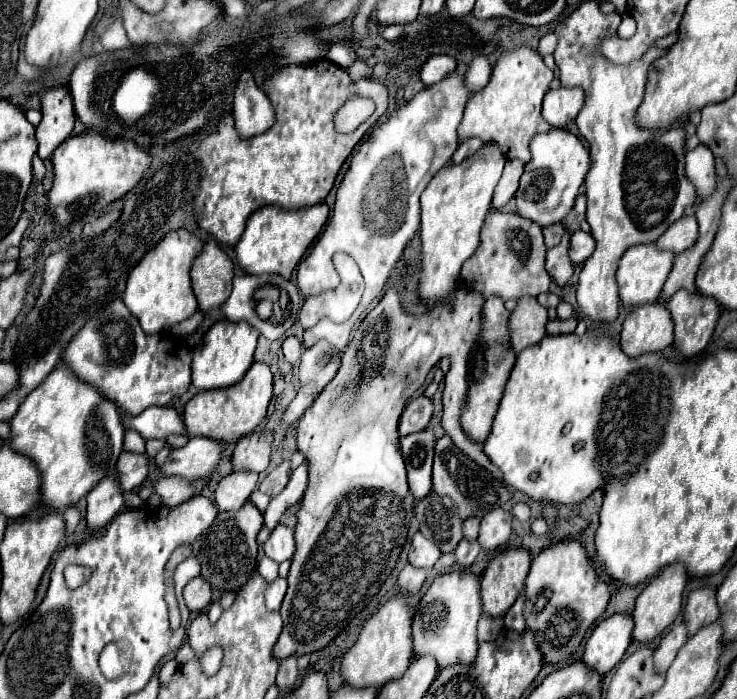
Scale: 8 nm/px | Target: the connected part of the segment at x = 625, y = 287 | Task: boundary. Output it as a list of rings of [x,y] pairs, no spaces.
[[[645,243],[645,245],[633,245],[625,251],[625,255],[619,261],[617,269],[617,285],[619,285],[619,297],[625,307],[637,307],[641,303],[653,303],[661,289],[663,283],[673,267],[675,255],[671,251],[661,251],[655,247],[655,243]]]

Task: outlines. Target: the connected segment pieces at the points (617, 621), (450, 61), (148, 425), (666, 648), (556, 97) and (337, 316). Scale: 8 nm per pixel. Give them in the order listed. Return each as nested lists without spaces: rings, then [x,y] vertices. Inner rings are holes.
[[[617,613],[603,619],[585,643],[583,663],[599,673],[611,671],[627,651],[633,633],[633,619],[627,613]]]
[[[433,55],[421,67],[421,81],[429,87],[429,85],[441,81],[453,69],[455,69],[455,59],[453,57],[449,57],[449,55]]]
[[[149,407],[141,415],[125,417],[123,423],[137,431],[145,441],[167,439],[169,435],[185,435],[185,425],[181,415],[173,407]]]
[[[679,623],[679,625],[673,625],[671,631],[661,639],[659,647],[655,649],[655,663],[657,663],[657,669],[661,673],[665,673],[671,663],[675,661],[679,649],[683,647],[683,643],[687,641],[687,627],[685,623]]]
[[[551,89],[545,95],[543,101],[543,119],[555,127],[555,129],[565,129],[583,109],[585,105],[585,95],[581,89]]]
[[[358,268],[341,278],[337,289],[321,294],[321,297],[305,297],[299,323],[303,329],[313,327],[321,317],[328,317],[336,323],[349,319],[358,306],[365,284]]]

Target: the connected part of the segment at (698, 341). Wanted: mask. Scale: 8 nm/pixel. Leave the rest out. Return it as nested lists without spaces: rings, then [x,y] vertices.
[[[681,289],[667,301],[667,309],[675,321],[673,347],[683,357],[699,355],[707,347],[719,319],[721,309],[717,301],[701,293]]]

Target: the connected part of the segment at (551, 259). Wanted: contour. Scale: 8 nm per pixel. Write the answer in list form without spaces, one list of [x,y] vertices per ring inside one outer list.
[[[565,233],[563,241],[557,247],[547,251],[547,261],[545,261],[545,269],[549,271],[549,277],[561,287],[569,281],[573,273],[573,265],[569,261],[567,251],[569,251],[569,233]]]

